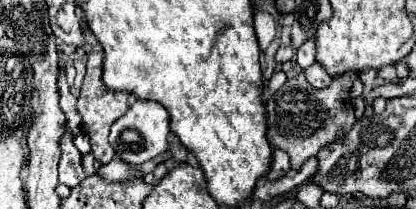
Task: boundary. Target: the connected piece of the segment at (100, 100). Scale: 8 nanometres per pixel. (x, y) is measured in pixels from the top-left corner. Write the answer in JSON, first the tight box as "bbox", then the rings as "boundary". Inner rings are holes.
{"bbox":[77,50,129,164],"boundary":[[[93,50],[89,54],[89,60],[87,60],[87,74],[85,74],[85,80],[83,80],[83,86],[81,86],[81,94],[79,94],[79,100],[77,100],[77,112],[81,114],[83,118],[83,130],[85,134],[89,136],[91,140],[91,154],[101,160],[103,164],[109,164],[113,158],[115,158],[115,150],[111,148],[111,144],[107,142],[107,136],[109,136],[109,126],[113,124],[113,120],[117,120],[119,116],[123,116],[129,108],[129,94],[127,92],[117,92],[117,90],[109,90],[101,76],[103,76],[103,50]]]}

